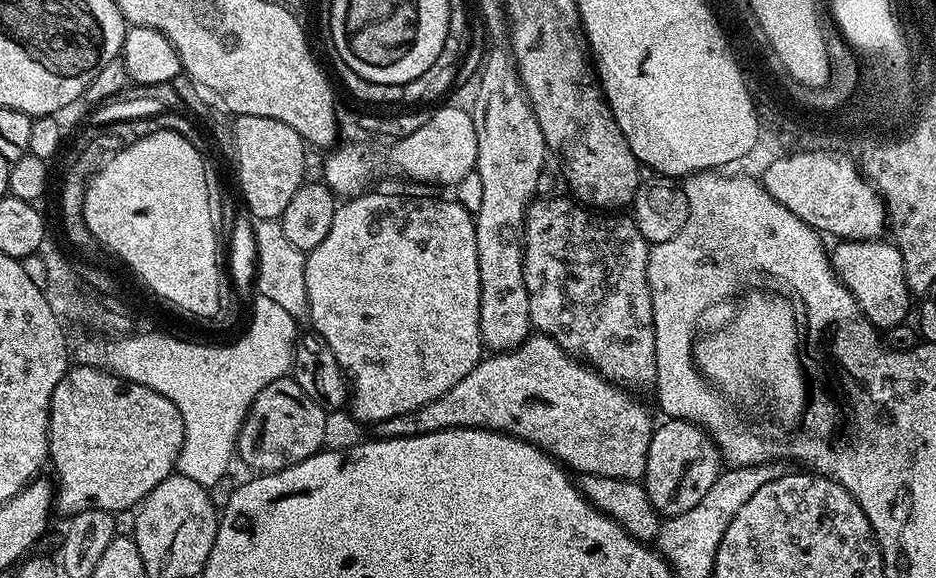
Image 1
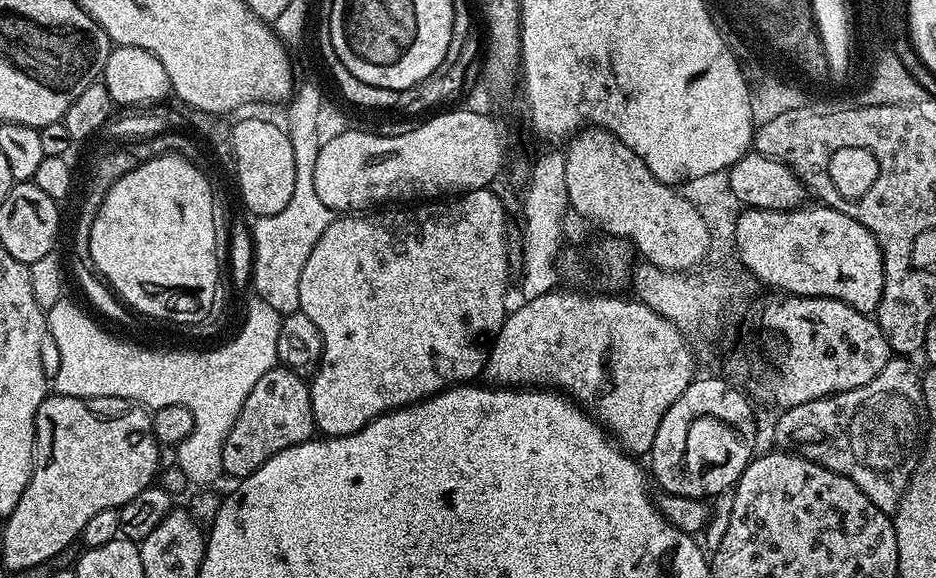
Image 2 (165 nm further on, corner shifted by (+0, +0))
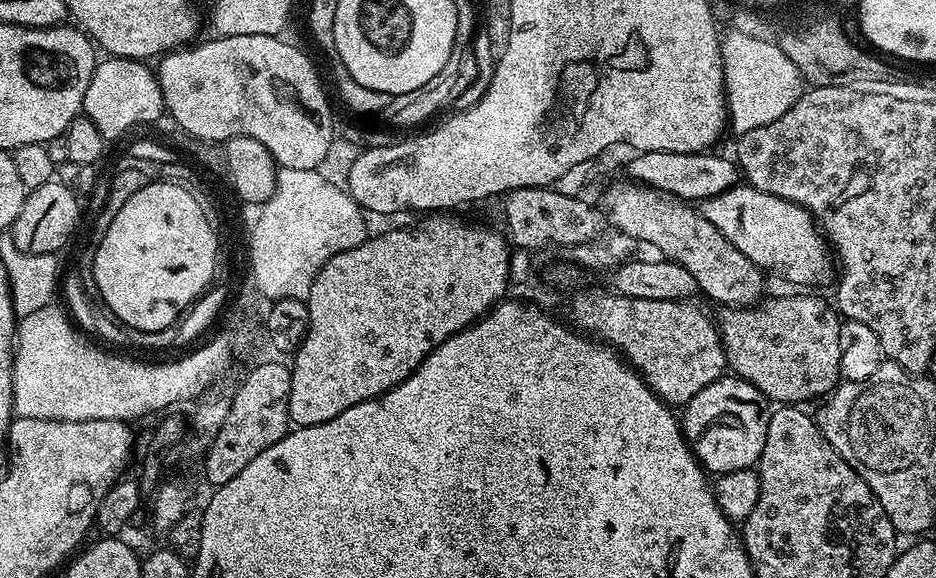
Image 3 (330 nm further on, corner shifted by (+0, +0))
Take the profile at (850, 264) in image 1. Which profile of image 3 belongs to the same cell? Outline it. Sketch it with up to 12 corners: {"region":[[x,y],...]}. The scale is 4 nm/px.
{"region":[[739,184],[699,212],[761,271],[834,272],[804,207]]}

